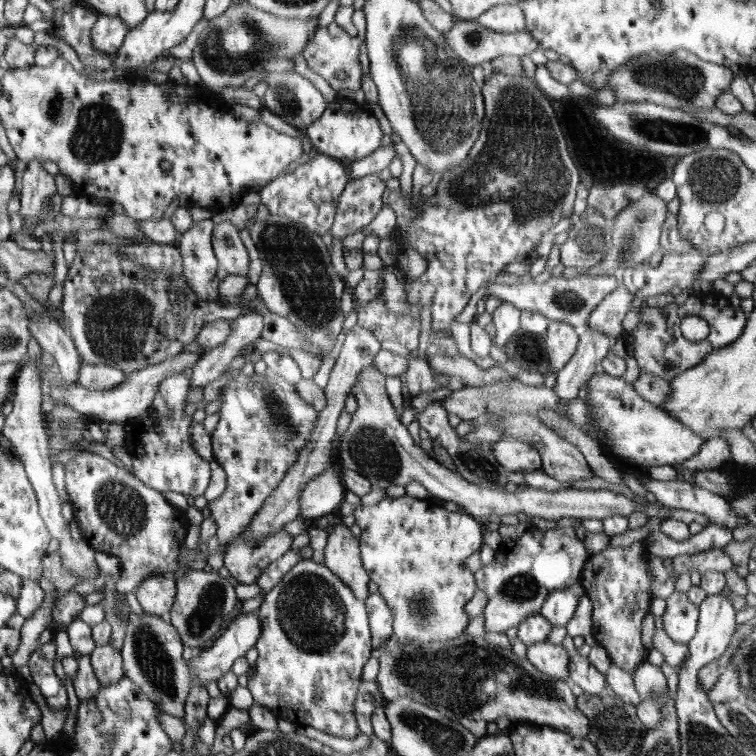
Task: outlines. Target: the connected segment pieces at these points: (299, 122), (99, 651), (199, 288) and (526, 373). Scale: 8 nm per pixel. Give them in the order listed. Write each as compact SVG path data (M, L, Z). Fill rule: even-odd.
M268 72L264 81L269 86L262 99L263 108L289 125L304 130L316 123L327 109L328 102L322 94L297 72Z
M112 644L97 646L91 652L91 666L99 685L112 685L121 680L123 663L121 650L116 650Z
M215 220L193 222L192 228L179 237L179 251L183 254L183 272L188 286L202 299L217 300L220 279L216 274L211 234Z
M520 331L508 340L503 351L519 367L514 378L529 386L546 387L546 374L552 370L544 335Z

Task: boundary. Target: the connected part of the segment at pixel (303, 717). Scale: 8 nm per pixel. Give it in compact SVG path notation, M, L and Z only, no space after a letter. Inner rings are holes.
M305 560L298 562L285 576L284 579L269 592L266 592L262 606L256 610L263 623L263 632L259 636L255 647L258 650L258 660L255 665L255 674L249 679L247 684L248 690L252 692L252 696L256 704L266 707L270 714L274 714L277 720L286 720L293 722L295 726L312 726L320 732L326 732L330 736L338 736L338 738L354 738L359 733L359 721L355 713L356 696L359 687L362 686L362 670L366 660L370 658L370 652L374 651L374 645L370 644L370 630L368 630L368 618L366 618L365 602L355 596L355 593L334 573L328 569L325 564L317 564L313 560Z

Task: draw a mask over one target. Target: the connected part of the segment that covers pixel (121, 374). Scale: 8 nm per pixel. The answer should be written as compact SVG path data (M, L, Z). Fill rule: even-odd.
M80 361L78 385L88 390L112 390L127 382L129 374L123 369Z

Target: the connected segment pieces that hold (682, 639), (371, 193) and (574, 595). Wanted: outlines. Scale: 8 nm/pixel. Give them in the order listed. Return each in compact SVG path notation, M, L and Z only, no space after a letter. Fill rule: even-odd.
M675 591L666 600L666 612L662 616L666 634L680 644L687 644L696 634L699 608L688 594Z
M379 172L346 184L338 202L334 224L330 228L332 238L341 240L370 224L383 205L387 189L379 178Z
M574 584L564 590L553 591L541 607L540 614L552 623L552 626L567 626L580 600L587 596L582 584Z

